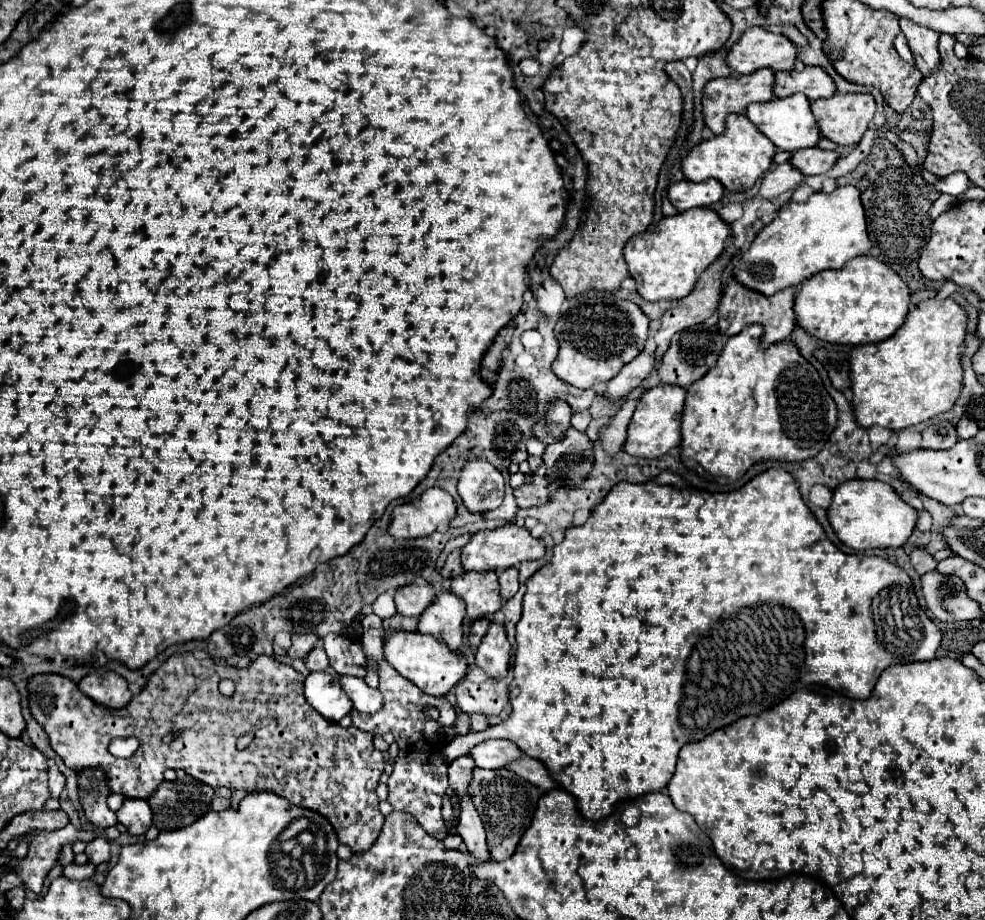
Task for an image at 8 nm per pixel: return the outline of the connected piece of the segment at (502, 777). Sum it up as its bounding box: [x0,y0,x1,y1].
[469,767,541,861]

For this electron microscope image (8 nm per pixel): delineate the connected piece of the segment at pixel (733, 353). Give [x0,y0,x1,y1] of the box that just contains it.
[681,325,837,481]

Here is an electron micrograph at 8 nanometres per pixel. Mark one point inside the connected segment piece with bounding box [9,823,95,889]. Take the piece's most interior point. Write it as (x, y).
(44, 849)

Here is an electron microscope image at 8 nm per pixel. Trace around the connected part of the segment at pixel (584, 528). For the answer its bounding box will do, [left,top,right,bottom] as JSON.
[443,469,941,821]

